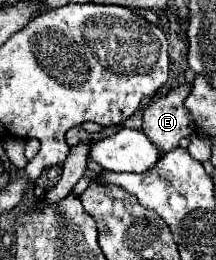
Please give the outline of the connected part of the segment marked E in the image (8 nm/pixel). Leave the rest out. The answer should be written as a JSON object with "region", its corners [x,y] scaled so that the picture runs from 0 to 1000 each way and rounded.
{"region":[[[852,323],[787,346],[741,385],[713,385],[657,446],[657,508],[741,562],[741,592],[824,569],[824,546],[898,508],[889,454],[852,415],[852,385],[880,362],[880,331]]]}

